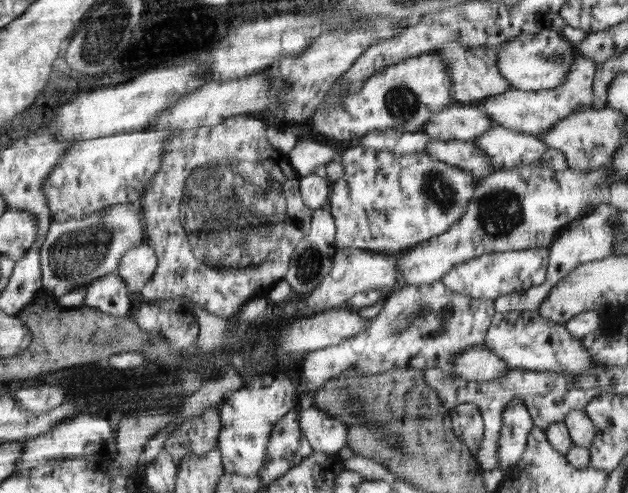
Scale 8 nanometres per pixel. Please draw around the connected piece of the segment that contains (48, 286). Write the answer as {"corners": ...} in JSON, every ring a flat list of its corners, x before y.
{"corners":[[124,202,95,211,84,219,70,219,51,224,47,240,40,250,42,288,54,299,86,288,92,281,116,273,123,255,136,246,143,245,142,206]]}

